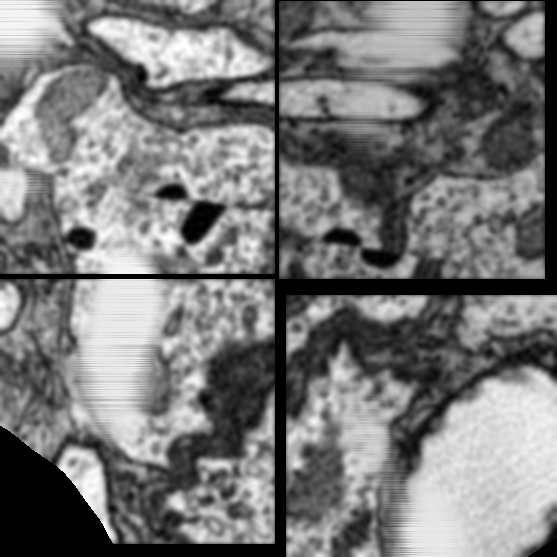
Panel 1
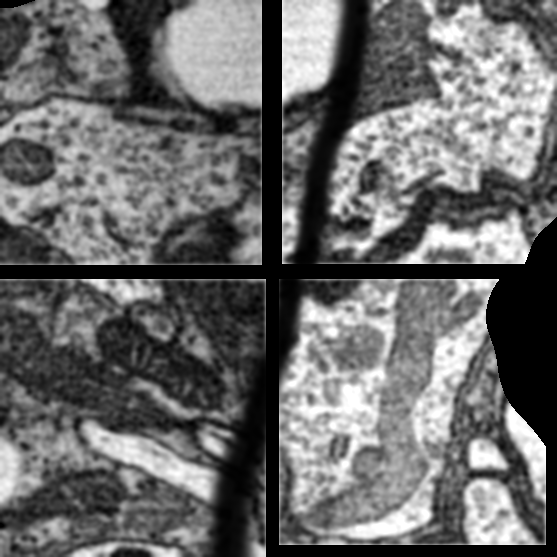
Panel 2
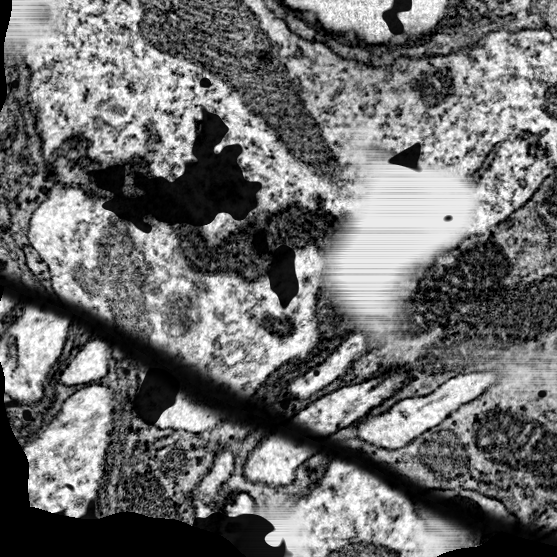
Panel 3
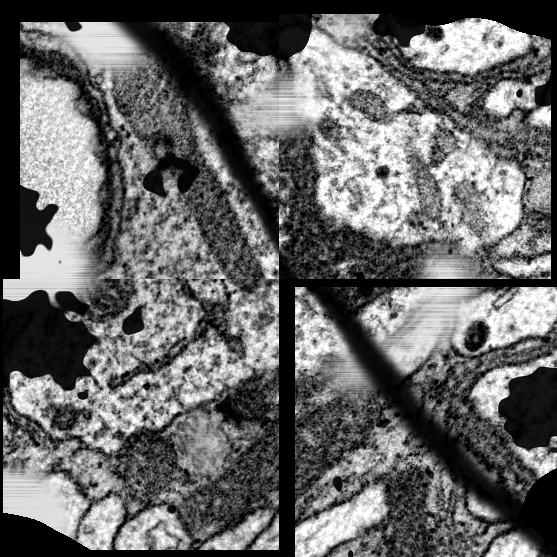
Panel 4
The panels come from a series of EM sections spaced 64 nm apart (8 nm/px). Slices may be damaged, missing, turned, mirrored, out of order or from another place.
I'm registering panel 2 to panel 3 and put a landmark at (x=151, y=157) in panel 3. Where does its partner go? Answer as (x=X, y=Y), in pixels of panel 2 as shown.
(x=418, y=204)

